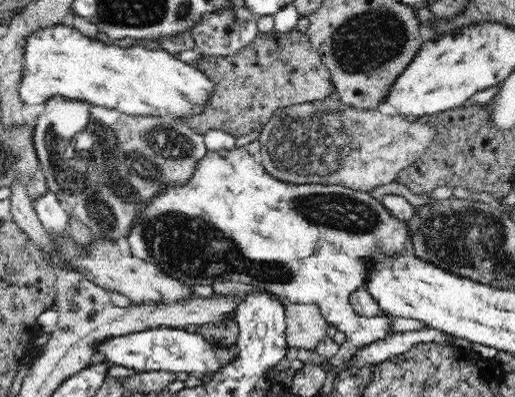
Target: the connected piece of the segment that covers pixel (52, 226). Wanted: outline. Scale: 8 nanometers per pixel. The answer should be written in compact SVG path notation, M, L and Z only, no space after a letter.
M48 191L47 195L39 197L39 199L32 204L37 217L49 233L59 234L59 236L67 234L67 236L69 236L69 212L62 207L55 194Z

